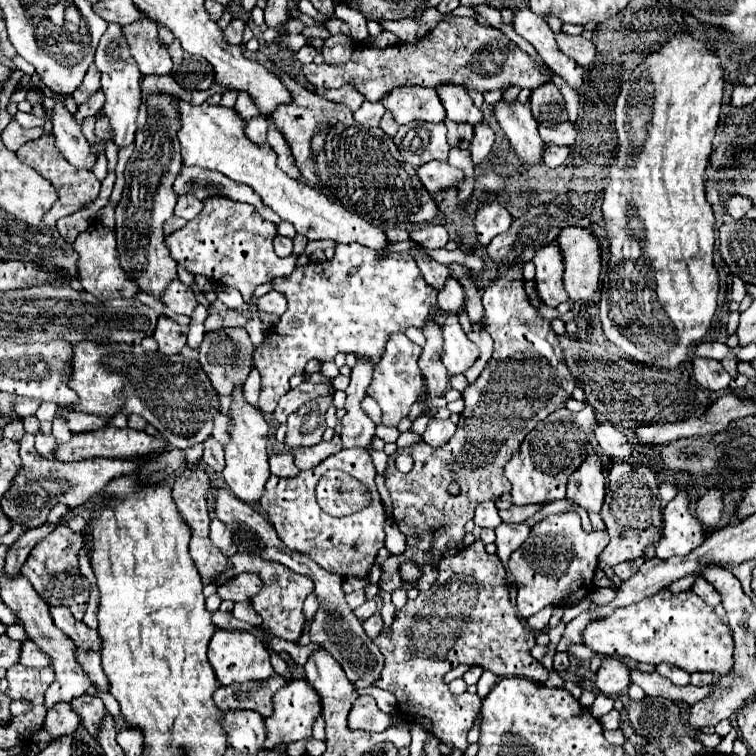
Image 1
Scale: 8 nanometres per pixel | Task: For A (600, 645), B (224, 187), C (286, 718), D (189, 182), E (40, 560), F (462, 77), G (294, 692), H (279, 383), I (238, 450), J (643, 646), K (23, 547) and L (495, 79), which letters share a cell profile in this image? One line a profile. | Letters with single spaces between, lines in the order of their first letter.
A J
B D
C G
E
F L
H
I
K

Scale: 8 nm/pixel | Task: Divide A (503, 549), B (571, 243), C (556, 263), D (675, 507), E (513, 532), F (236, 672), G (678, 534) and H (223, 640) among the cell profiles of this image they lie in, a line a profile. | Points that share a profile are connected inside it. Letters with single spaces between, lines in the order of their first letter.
A E
B
C
D G
F H

